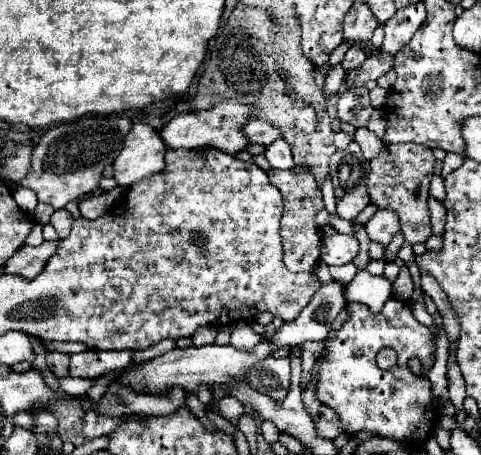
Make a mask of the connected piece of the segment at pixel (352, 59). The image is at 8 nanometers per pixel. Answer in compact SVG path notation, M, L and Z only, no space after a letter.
M358 44L358 46L350 46L350 48L346 50L346 54L344 54L342 66L344 66L344 70L358 68L366 58L368 58L368 52L366 52L364 46L360 46L360 44Z

